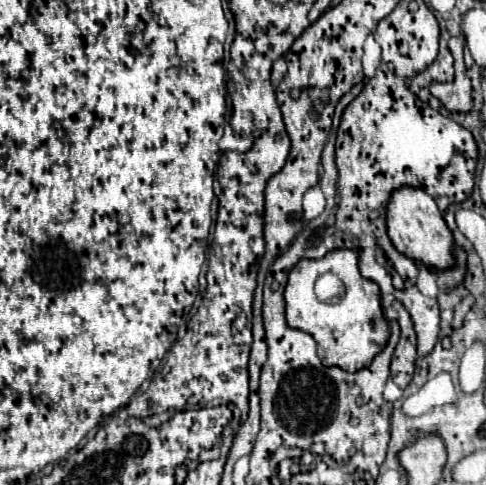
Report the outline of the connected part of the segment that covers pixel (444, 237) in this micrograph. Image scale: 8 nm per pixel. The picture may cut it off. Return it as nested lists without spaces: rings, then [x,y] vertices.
[[[399,187],[397,191],[393,191],[387,203],[387,233],[397,251],[401,251],[411,259],[421,261],[427,267],[445,269],[453,265],[453,255],[451,255],[453,235],[445,225],[443,213],[435,205],[433,197],[427,195],[423,189]]]

